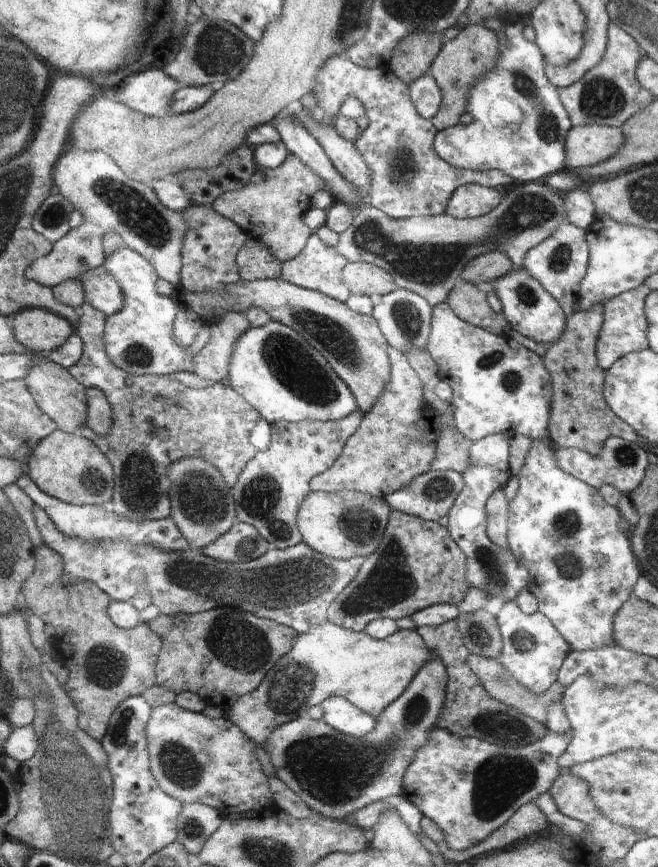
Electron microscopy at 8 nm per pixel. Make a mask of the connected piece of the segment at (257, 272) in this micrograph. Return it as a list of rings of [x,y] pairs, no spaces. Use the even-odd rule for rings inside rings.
[[[247,237],[246,244],[238,252],[237,261],[244,281],[279,278],[281,262],[261,240]]]

